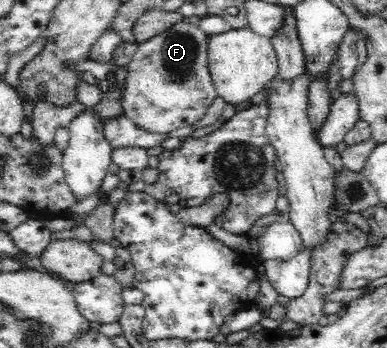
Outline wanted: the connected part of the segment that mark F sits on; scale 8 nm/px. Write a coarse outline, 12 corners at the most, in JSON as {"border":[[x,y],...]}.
{"border":[[181,21],[138,44],[122,114],[168,134],[218,97],[210,36]]}

